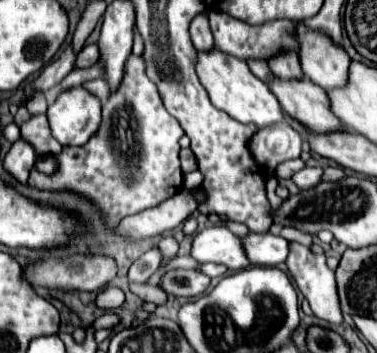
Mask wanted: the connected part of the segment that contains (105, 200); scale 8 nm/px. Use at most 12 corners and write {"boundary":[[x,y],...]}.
{"boundary":[[141,55],[99,131],[41,189],[73,189],[107,226],[179,193],[183,129]]}

